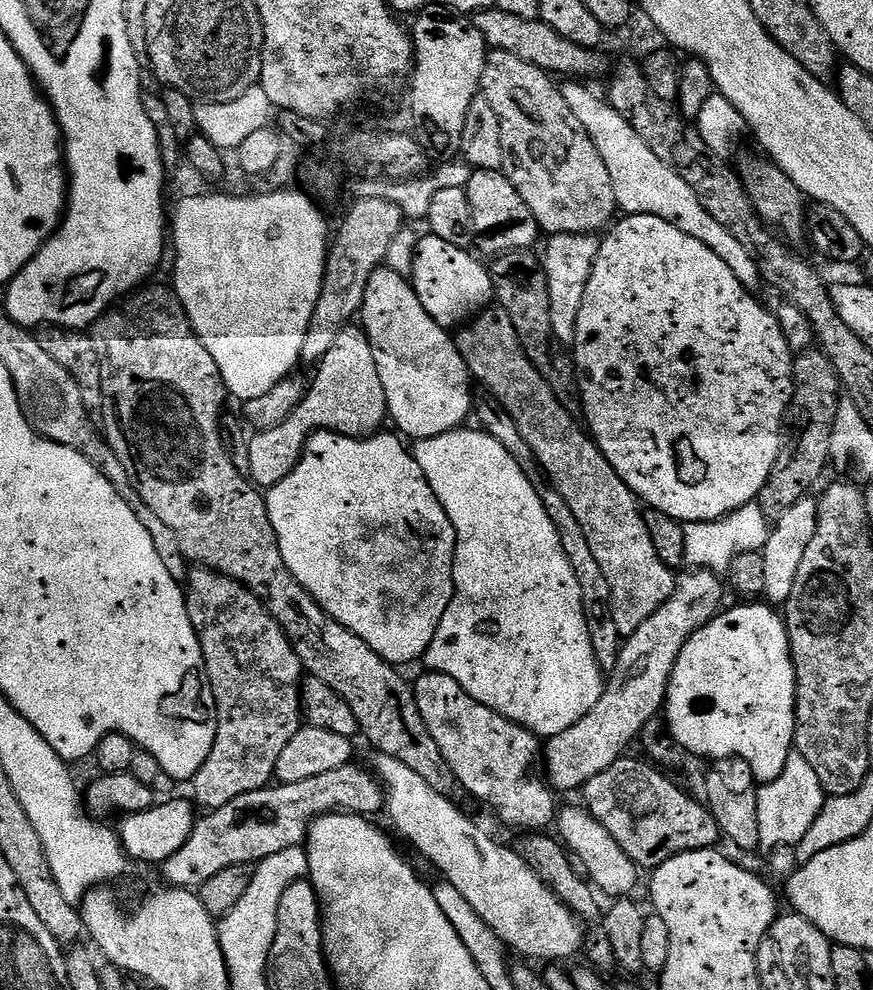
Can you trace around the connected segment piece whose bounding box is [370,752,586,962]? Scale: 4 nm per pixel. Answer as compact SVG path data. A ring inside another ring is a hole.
M376 752L373 755L371 771L377 780L384 785L386 793L386 812L392 815L396 828L433 864L440 868L440 872L447 883L454 886L478 910L478 918L486 922L486 926L493 928L499 934L501 940L513 953L521 952L529 961L544 960L543 962L568 962L576 951L583 949L586 944L586 935L580 927L581 921L573 916L564 903L551 892L550 889L530 870L530 866L520 857L519 851L503 848L496 840L491 840L474 821L468 820L468 816L460 808L452 805L449 797L438 794L434 786L426 786L425 780L410 766L402 766L398 758L390 758L386 754Z

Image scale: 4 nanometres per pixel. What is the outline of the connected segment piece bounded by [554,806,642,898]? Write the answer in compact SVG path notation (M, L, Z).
M583 806L561 807L554 821L554 828L555 831L560 831L559 839L569 853L582 858L589 871L589 881L603 895L604 892L606 895L612 896L608 898L628 898L633 895L632 891L635 890L636 883L642 876L641 869L637 868L630 858L630 854L626 854L626 850L622 850L622 846L618 846L618 842L614 842L610 830L606 830L606 826L602 826L602 822L598 822L598 818L594 818L587 808Z

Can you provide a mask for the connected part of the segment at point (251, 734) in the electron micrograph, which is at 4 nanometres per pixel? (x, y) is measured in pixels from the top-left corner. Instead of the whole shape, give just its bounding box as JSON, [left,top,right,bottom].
[186,566,306,810]

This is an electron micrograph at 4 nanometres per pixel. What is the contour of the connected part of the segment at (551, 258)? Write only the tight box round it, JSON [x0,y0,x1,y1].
[542,234,601,346]

